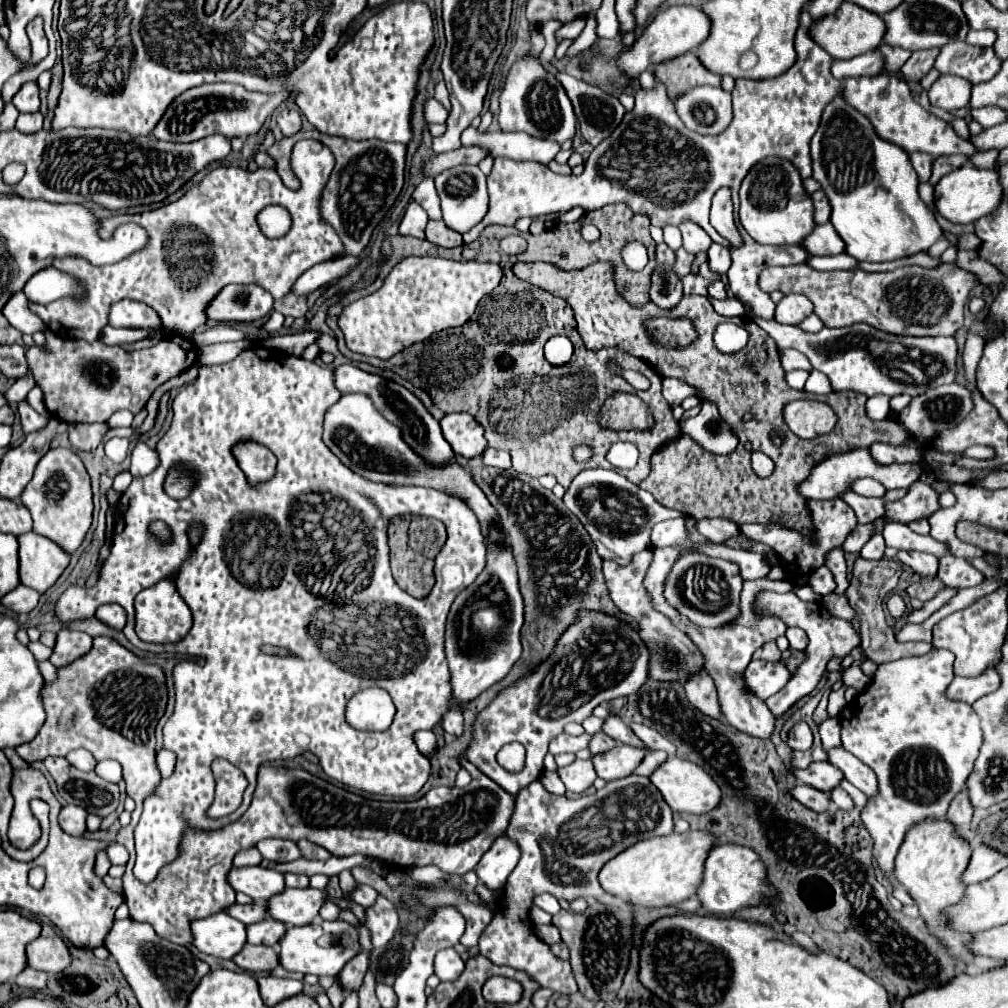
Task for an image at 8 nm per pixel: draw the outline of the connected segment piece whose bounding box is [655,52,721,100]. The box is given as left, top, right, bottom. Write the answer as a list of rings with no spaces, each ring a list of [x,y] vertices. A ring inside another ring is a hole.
[[[685,52],[673,60],[655,66],[655,78],[667,86],[671,100],[679,98],[695,86],[719,86],[721,76],[709,72],[695,56],[695,52]]]

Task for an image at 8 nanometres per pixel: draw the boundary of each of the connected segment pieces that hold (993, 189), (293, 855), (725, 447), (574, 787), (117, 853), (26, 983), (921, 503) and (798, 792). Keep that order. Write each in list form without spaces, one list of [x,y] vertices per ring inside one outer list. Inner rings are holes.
[[[971,164],[953,170],[951,174],[943,176],[935,186],[935,206],[941,216],[955,224],[969,224],[979,220],[981,216],[989,214],[1001,200],[1001,184],[999,174],[995,170],[979,170]]]
[[[265,838],[257,844],[257,848],[259,848],[261,856],[271,862],[293,862],[303,856],[303,854],[299,854],[299,846],[293,840]]]
[[[703,400],[699,416],[689,418],[685,424],[681,424],[681,430],[713,454],[731,454],[737,448],[737,436],[731,434],[727,424],[719,422],[721,418],[717,406],[709,400]]]
[[[575,760],[573,764],[569,764],[565,768],[559,768],[557,774],[563,780],[565,788],[569,792],[575,792],[575,794],[585,792],[589,786],[593,786],[593,782],[597,778],[591,760]]]
[[[113,842],[113,844],[107,848],[107,858],[111,860],[111,864],[125,864],[125,862],[129,860],[129,854],[127,854],[127,850],[125,850],[121,844]]]
[[[25,968],[19,976],[17,976],[17,986],[21,988],[31,988],[31,990],[45,990],[45,982],[47,982],[47,974],[33,970],[33,968]]]
[[[915,482],[909,488],[907,496],[903,496],[897,502],[885,502],[885,516],[889,520],[909,524],[913,520],[929,518],[939,508],[941,508],[939,494],[931,486],[927,486],[923,482]]]
[[[799,784],[799,786],[795,786],[795,788],[791,790],[791,794],[793,794],[803,806],[807,806],[807,808],[811,808],[811,810],[815,810],[815,812],[825,812],[825,810],[829,810],[829,806],[831,806],[831,794],[829,794],[829,792],[823,792],[823,790],[811,790],[811,786]]]

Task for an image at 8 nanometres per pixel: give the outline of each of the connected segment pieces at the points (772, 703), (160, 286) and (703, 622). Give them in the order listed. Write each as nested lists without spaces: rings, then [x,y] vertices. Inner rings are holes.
[[[763,592],[759,598],[757,598],[757,606],[763,610],[764,613],[779,616],[786,626],[799,626],[805,630],[807,638],[809,638],[809,644],[807,644],[807,656],[805,656],[805,662],[797,668],[797,672],[793,674],[793,678],[789,680],[789,684],[779,690],[777,694],[773,694],[771,698],[765,700],[765,704],[769,706],[769,710],[779,716],[779,714],[785,714],[799,698],[807,696],[809,692],[815,690],[817,682],[821,680],[823,672],[825,672],[825,666],[827,662],[833,658],[833,656],[847,656],[855,646],[857,646],[857,634],[855,630],[851,628],[851,624],[847,620],[841,620],[841,618],[835,618],[831,616],[829,612],[823,612],[823,606],[817,602],[803,602],[799,600],[793,592],[787,592],[787,594],[775,594],[775,592]]]
[[[299,142],[293,148],[291,161],[294,161],[291,164],[293,171],[299,172],[297,177],[301,181],[301,188],[297,192],[289,190],[281,182],[281,178],[275,170],[259,168],[257,172],[249,172],[249,170],[243,170],[237,166],[219,166],[219,168],[211,170],[197,188],[189,190],[177,202],[171,202],[167,206],[161,206],[157,210],[143,212],[143,214],[133,214],[133,216],[131,214],[117,214],[117,216],[105,218],[101,222],[101,236],[103,238],[109,238],[113,234],[113,226],[121,226],[125,222],[135,222],[149,232],[149,236],[151,236],[149,248],[135,252],[117,264],[99,266],[99,268],[91,266],[85,260],[77,260],[77,258],[57,258],[53,262],[53,266],[61,272],[75,276],[85,294],[83,294],[83,298],[73,298],[71,304],[61,304],[61,300],[55,300],[45,306],[31,304],[31,310],[55,334],[67,336],[67,338],[83,338],[87,342],[93,342],[101,336],[103,326],[107,324],[107,314],[109,314],[111,304],[119,302],[123,298],[149,304],[151,308],[157,310],[165,328],[169,328],[171,332],[185,332],[185,334],[193,332],[197,326],[205,324],[207,304],[227,284],[259,284],[261,288],[271,292],[275,300],[283,298],[285,294],[289,294],[293,282],[307,268],[311,268],[319,262],[327,262],[343,250],[339,236],[333,232],[331,226],[327,226],[319,218],[319,196],[321,196],[321,190],[333,170],[333,156],[329,154],[329,148],[325,148],[319,142]],[[269,204],[285,206],[293,218],[293,226],[291,226],[289,234],[283,238],[277,238],[277,240],[263,236],[263,232],[259,230],[257,220],[255,220],[259,210]]]
[[[681,554],[667,574],[663,596],[679,614],[687,616],[695,626],[719,628],[739,618],[741,588],[743,580],[735,564],[703,554]]]

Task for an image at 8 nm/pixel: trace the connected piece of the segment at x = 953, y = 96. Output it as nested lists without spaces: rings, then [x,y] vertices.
[[[939,76],[939,80],[929,88],[929,102],[947,112],[955,112],[969,104],[971,82],[959,76]]]

